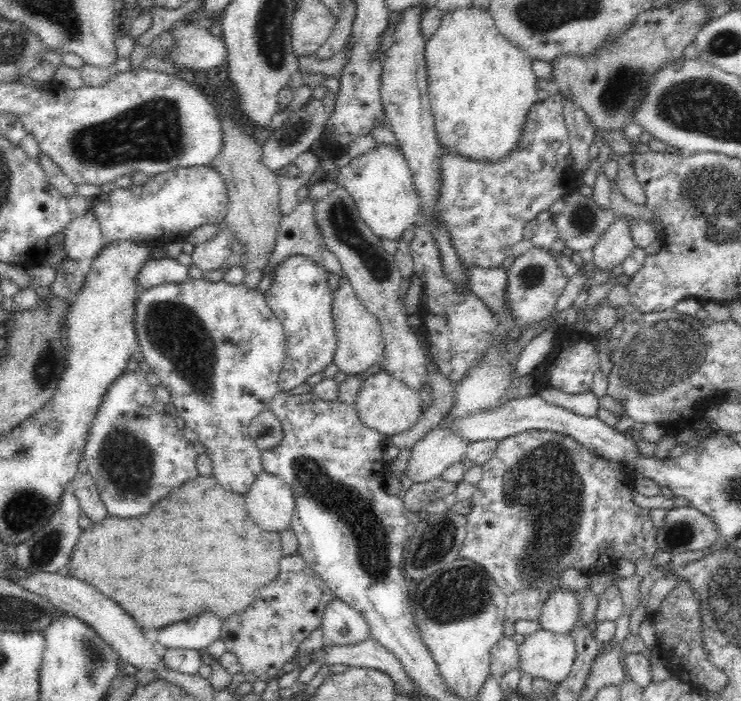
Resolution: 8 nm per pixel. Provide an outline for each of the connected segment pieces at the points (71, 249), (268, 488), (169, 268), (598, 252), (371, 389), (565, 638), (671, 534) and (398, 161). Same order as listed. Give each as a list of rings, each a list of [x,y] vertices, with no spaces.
[[[91,208],[64,227],[66,258],[76,261],[94,258],[104,247],[98,219]]]
[[[262,472],[244,498],[249,515],[262,530],[280,533],[292,528],[296,497],[279,476]]]
[[[170,256],[160,259],[151,257],[144,262],[144,267],[140,270],[138,276],[141,290],[189,280],[191,280],[189,278],[189,268],[181,264],[175,257]]]
[[[616,216],[614,224],[610,224],[610,228],[593,246],[593,262],[598,269],[611,272],[637,247],[633,243],[629,229],[632,220],[634,218],[630,216]]]
[[[384,370],[362,380],[362,388],[358,390],[354,401],[360,421],[365,426],[381,432],[386,438],[410,429],[423,413],[418,392]]]
[[[544,629],[526,636],[518,644],[519,668],[529,672],[533,678],[544,678],[548,682],[562,682],[572,670],[576,660],[575,638],[568,634],[553,633]]]
[[[690,505],[668,509],[664,524],[655,529],[658,550],[671,555],[708,548],[718,533],[712,518]]]
[[[377,144],[366,154],[352,158],[348,165],[340,168],[335,181],[337,186],[351,194],[361,219],[381,240],[398,242],[407,228],[413,230],[414,224],[419,222],[420,197],[416,192],[413,174],[398,145]]]

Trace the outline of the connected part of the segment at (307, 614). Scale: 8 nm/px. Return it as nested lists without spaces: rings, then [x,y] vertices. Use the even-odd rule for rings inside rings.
[[[298,553],[282,558],[278,578],[259,588],[256,600],[230,616],[220,630],[226,650],[238,658],[245,680],[254,683],[277,677],[286,662],[297,658],[298,646],[321,625],[332,598],[332,590]]]

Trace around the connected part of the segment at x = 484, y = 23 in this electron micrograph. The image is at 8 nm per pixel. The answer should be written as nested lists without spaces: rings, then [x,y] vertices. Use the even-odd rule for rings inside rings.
[[[470,5],[443,13],[436,32],[425,42],[429,101],[441,149],[468,159],[497,161],[516,148],[528,111],[537,101],[539,88],[532,62],[533,59],[497,29],[490,11]]]

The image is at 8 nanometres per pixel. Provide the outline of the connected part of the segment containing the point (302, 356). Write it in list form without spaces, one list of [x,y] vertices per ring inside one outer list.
[[[290,256],[282,260],[274,272],[276,277],[272,286],[262,294],[285,330],[287,352],[278,386],[280,391],[290,391],[304,384],[312,374],[322,372],[334,359],[339,344],[332,317],[334,292],[329,288],[329,273],[308,256]]]

